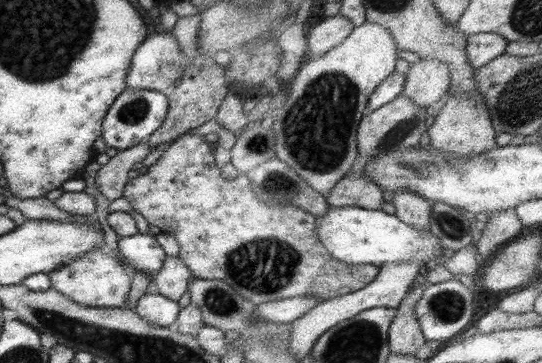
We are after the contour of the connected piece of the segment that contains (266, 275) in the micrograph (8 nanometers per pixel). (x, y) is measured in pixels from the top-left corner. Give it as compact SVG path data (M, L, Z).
M185 133L170 142L167 150L163 151L157 161L148 167L147 173L134 177L133 179L129 177L122 193L122 196L129 201L129 205L131 205L133 211L142 215L145 221L151 225L156 225L160 228L161 232L168 233L174 237L175 241L178 243L177 256L185 266L187 266L190 276L199 279L218 279L219 281L223 281L229 285L233 291L239 293L243 299L254 304L287 299L295 296L317 296L323 300L333 299L351 293L352 291L357 291L375 279L375 275L377 275L379 268L378 266L369 264L347 265L333 258L333 256L321 246L321 242L319 242L319 238L317 238L317 232L315 232L315 229L317 229L316 216L297 208L297 206L286 203L286 201L273 201L273 199L271 199L269 202L263 202L259 200L259 198L253 194L253 190L251 190L251 186L249 186L249 179L245 174L239 174L235 178L229 180L222 178L220 170L215 166L213 153L214 148L210 143L205 141L204 136Z

